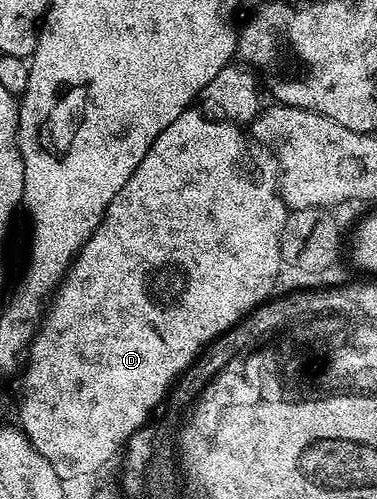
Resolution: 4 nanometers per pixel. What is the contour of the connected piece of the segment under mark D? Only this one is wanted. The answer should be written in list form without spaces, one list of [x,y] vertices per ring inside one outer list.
[[[199,110],[183,112],[177,122],[171,123],[168,128],[161,130],[161,134],[157,134],[145,158],[141,158],[141,166],[133,170],[129,182],[125,182],[117,198],[109,202],[97,230],[93,230],[90,238],[83,243],[46,305],[21,368],[23,381],[19,384],[17,424],[37,454],[41,454],[41,458],[45,458],[45,462],[57,470],[64,482],[83,480],[86,476],[101,471],[114,456],[116,459],[129,437],[151,419],[156,409],[164,403],[163,395],[172,391],[175,381],[195,361],[204,347],[223,333],[234,329],[249,308],[261,303],[274,290],[275,283],[279,280],[279,267],[285,264],[281,256],[281,230],[285,230],[289,209],[277,187],[274,167],[271,169],[267,164],[259,164],[252,172],[247,169],[247,144],[249,145],[248,137],[240,125],[224,120],[210,120]]]

